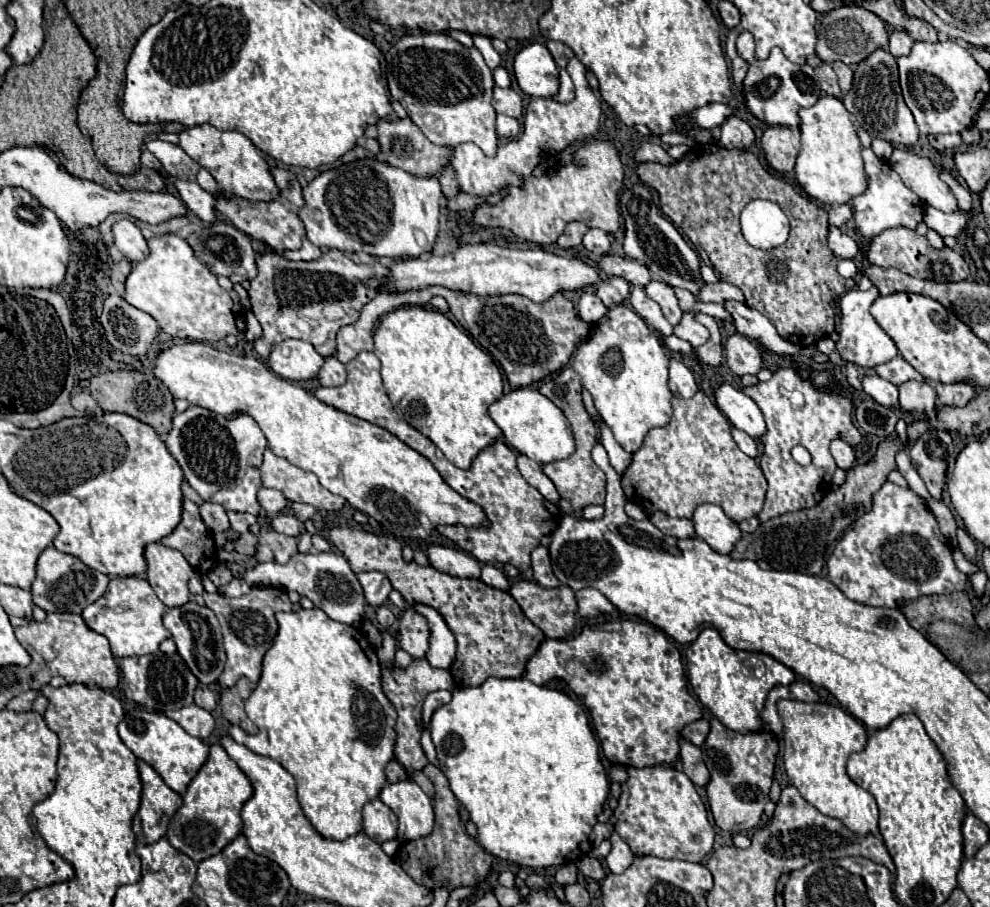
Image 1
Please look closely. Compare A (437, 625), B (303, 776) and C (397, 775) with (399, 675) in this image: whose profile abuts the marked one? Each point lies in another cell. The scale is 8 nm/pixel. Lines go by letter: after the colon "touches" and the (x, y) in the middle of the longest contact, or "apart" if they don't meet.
A: touches (435, 666)
B: touches (395, 710)
C: touches (402, 765)

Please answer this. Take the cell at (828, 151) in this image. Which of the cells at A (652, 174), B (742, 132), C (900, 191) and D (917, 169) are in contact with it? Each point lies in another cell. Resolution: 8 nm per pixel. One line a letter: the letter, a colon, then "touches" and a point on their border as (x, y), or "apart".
A: touches (811, 199)
B: apart
C: touches (865, 174)
D: apart

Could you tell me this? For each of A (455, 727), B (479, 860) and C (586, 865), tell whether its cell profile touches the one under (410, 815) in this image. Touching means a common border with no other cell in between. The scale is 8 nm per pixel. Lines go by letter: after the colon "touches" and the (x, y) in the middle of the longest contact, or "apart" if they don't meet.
A: apart
B: touches (433, 827)
C: apart

